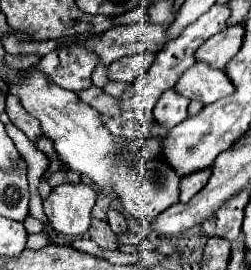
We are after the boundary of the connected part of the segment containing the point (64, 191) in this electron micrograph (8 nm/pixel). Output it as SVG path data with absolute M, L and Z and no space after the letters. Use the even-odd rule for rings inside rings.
M59 184L43 200L45 216L51 226L67 236L83 236L91 222L91 208L97 200L97 194L91 186L79 184Z

